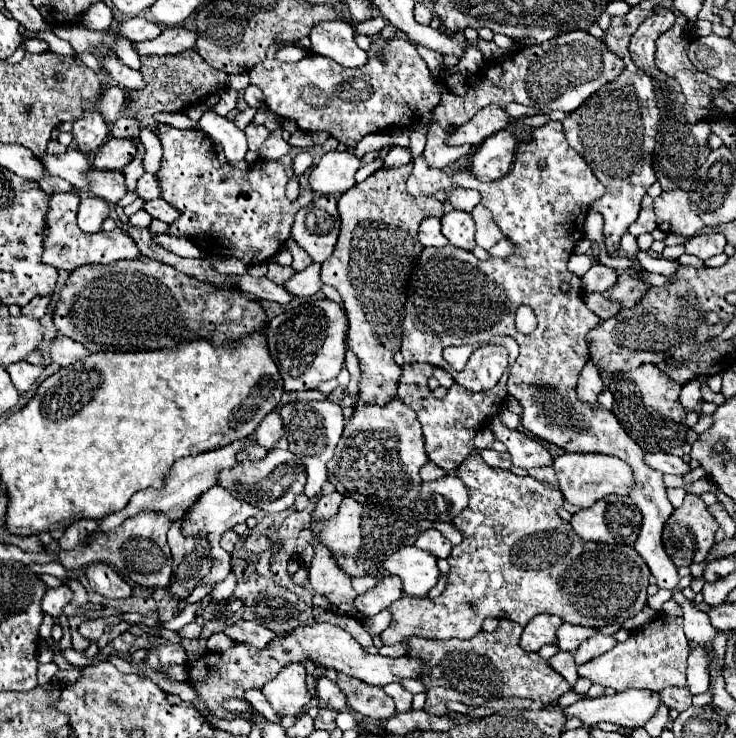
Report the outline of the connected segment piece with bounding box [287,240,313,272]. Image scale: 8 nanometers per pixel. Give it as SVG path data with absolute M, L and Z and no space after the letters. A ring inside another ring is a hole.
M289 240L287 242L287 250L291 252L291 256L293 256L293 264L291 264L291 268L295 270L295 272L299 272L299 270L305 270L313 260L309 258L309 254L305 252L305 250L301 250L293 240Z

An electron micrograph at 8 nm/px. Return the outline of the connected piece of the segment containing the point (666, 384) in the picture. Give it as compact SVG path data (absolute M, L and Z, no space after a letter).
M645 364L639 370L629 370L629 374L615 374L609 380L609 390L615 398L613 414L625 428L625 432L645 450L661 450L675 456L683 456L683 444L687 442L685 410L679 402L681 386L667 378L657 366Z

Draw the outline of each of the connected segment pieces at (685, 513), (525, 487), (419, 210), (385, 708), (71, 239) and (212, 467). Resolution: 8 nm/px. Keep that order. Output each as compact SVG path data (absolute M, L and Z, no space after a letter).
M687 494L683 506L673 510L673 514L669 516L669 520L665 524L665 530L663 530L665 550L673 558L675 566L689 566L689 564L699 562L707 556L707 552L713 546L713 536L717 530L719 530L719 522L707 510L707 504L701 500L701 496Z
M469 456L455 472L465 486L469 486L469 506L453 524L463 534L463 544L453 546L449 556L449 584L437 598L413 598L403 596L389 608L393 612L391 626L381 632L383 642L399 644L411 636L449 640L449 638L473 638L481 632L485 618L509 618L521 626L527 626L539 614L555 614L569 624L581 624L591 628L603 628L613 622L625 622L633 618L647 602L649 568L641 562L641 556L631 546L601 546L581 540L569 522L561 520L557 510L563 508L563 494L549 482L535 480L531 476L517 476L511 470L491 468L477 456Z
M411 162L399 168L381 168L339 198L339 240L321 268L321 280L341 294L349 318L347 346L361 366L361 404L385 406L397 398L401 368L393 356L401 348L409 276L423 250L421 242L417 242L417 230L425 218L443 216L443 204L433 195L413 198L405 192L405 180L411 170Z
M343 678L343 692L349 698L349 706L373 720L385 720L395 714L395 702L383 692L381 686L357 682L355 678Z
M71 190L69 194L55 194L49 200L49 214L47 214L47 240L45 240L45 254L43 262L51 264L59 270L75 270L83 264L111 264L123 258L137 258L139 248L133 242L129 234L125 234L121 228L115 228L111 232L97 232L97 234L85 234L79 230L75 220L75 204L79 204L77 190Z
M249 436L249 438L241 438L241 440L235 440L231 442L229 446L223 446L223 448L217 448L217 450L211 450L211 452L203 452L203 454L197 454L197 456L189 456L189 458L181 458L173 464L173 470L169 474L169 482L165 484L165 490L143 490L143 492L137 492L131 502L117 514L109 514L109 518L103 518L101 524L99 524L99 530L111 530L111 528L117 528L125 518L131 518L143 510L159 510L159 512L165 512L169 516L169 520L179 520L185 516L185 512L213 486L217 486L217 480L219 480L219 474L223 470L231 470L239 464L237 460L237 454L249 446L255 444L255 438Z

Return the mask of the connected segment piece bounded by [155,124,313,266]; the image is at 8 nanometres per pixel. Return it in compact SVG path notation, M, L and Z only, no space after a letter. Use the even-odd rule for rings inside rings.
M159 124L155 132L163 144L161 170L157 172L157 180L161 182L163 188L161 198L181 210L181 218L171 224L169 232L171 236L189 238L205 254L237 256L247 266L267 262L283 248L285 240L289 238L293 216L297 214L297 210L301 210L313 200L313 190L307 182L307 174L299 176L301 184L299 198L295 202L289 202L285 196L285 186L295 176L293 156L285 158L285 162L259 160L259 180L257 180L257 174L253 172L241 172L229 164L221 164L213 150L211 138L205 136L203 132L177 130L167 124ZM257 184L259 184L259 216L251 216L257 206Z

